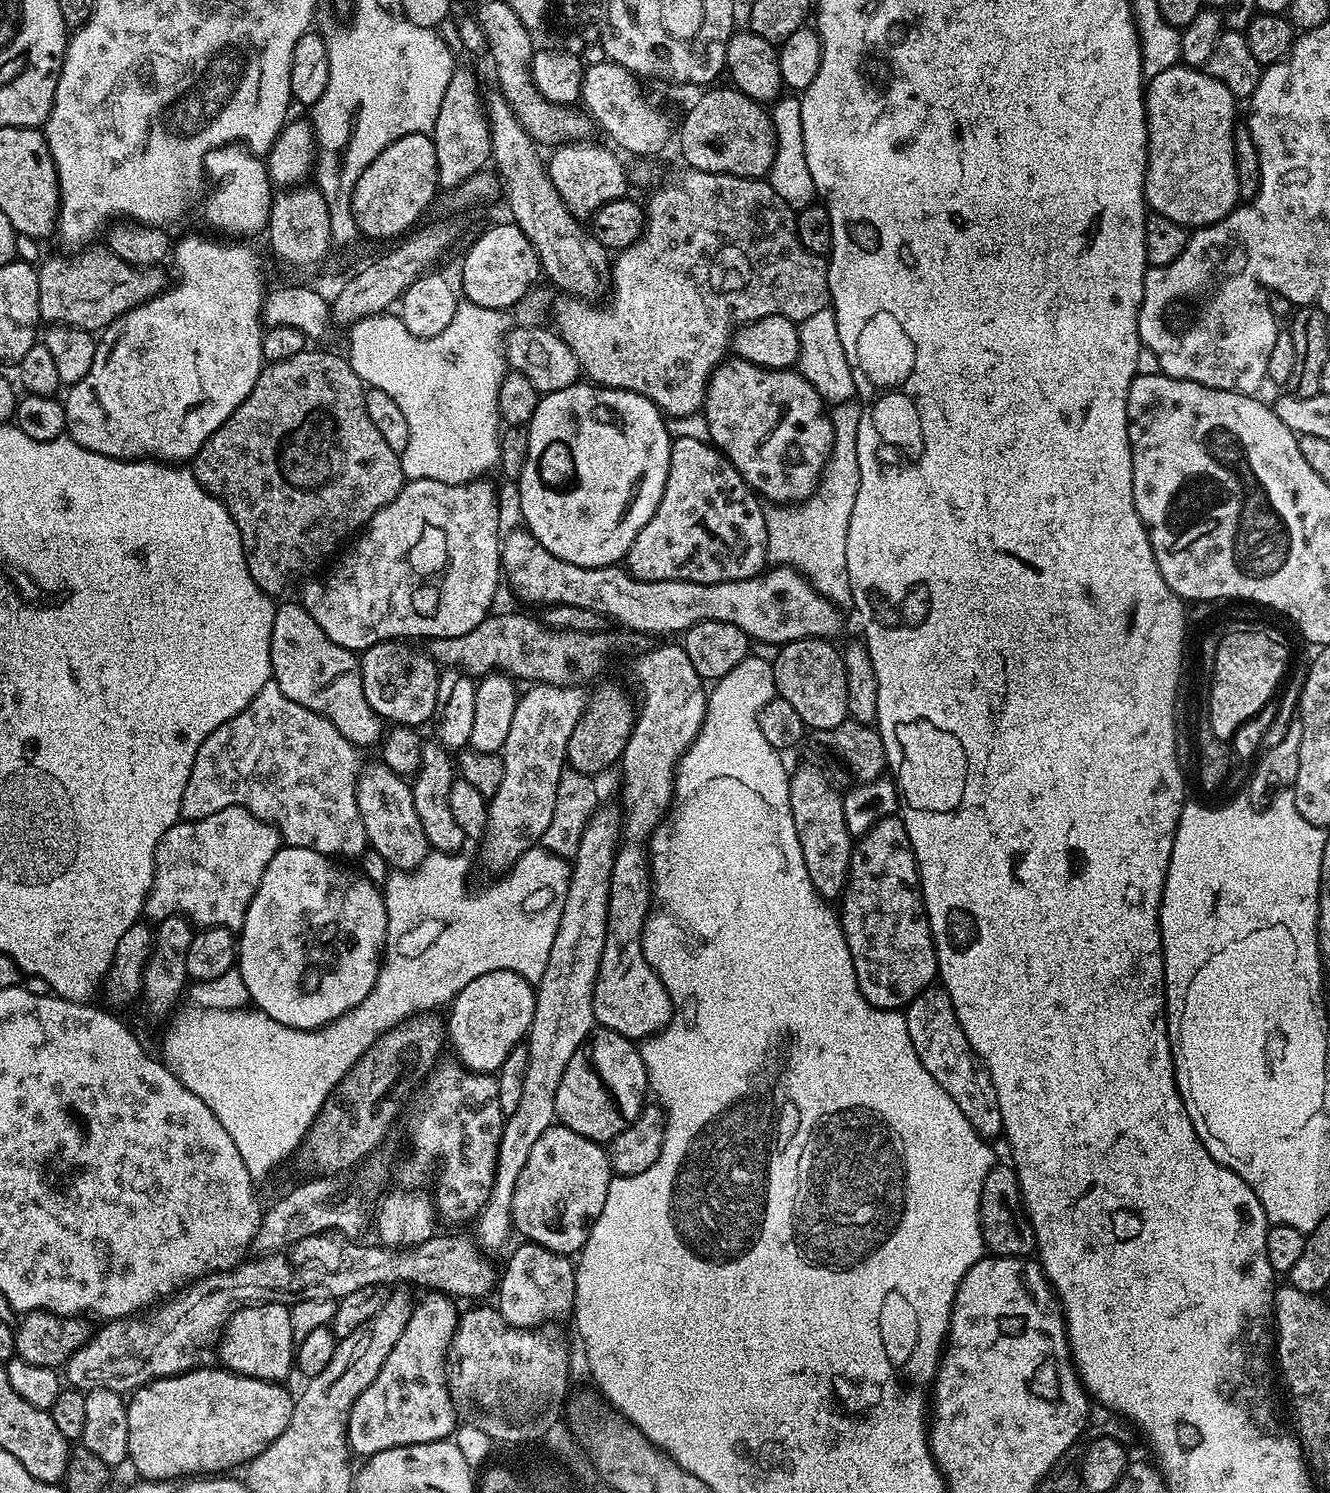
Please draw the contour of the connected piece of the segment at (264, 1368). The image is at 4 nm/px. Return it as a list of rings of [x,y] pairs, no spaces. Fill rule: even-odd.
[[[249,1303],[236,1309],[222,1328],[218,1341],[219,1363],[239,1376],[287,1381],[287,1376],[294,1372],[294,1353],[297,1351],[294,1334],[290,1334],[289,1305]]]

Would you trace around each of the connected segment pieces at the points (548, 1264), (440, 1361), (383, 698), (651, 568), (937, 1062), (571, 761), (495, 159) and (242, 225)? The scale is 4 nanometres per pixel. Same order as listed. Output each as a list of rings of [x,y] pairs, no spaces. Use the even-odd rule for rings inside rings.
[[[527,1242],[512,1252],[508,1265],[498,1276],[498,1307],[502,1318],[515,1328],[539,1328],[551,1325],[564,1316],[576,1303],[576,1265],[560,1252],[551,1252],[546,1246]]]
[[[428,1294],[424,1301],[417,1303],[412,1309],[412,1317],[402,1330],[402,1338],[398,1338],[394,1350],[382,1362],[382,1370],[378,1370],[378,1378],[358,1394],[348,1419],[348,1446],[353,1457],[367,1458],[382,1450],[390,1450],[398,1444],[425,1444],[451,1437],[452,1427],[458,1424],[458,1413],[451,1394],[448,1393],[446,1375],[446,1357],[448,1344],[456,1332],[457,1301],[447,1294]]]
[[[383,640],[380,644],[370,646],[358,660],[358,678],[362,682],[362,690],[366,694],[366,702],[379,714],[381,720],[396,726],[421,726],[436,715],[438,702],[438,682],[441,669],[427,651],[411,648],[411,643],[398,640]]]
[[[675,438],[670,450],[670,470],[662,502],[654,518],[638,530],[638,538],[626,557],[628,573],[639,580],[689,580],[699,584],[717,584],[727,580],[745,580],[765,571],[768,560],[765,505],[749,488],[736,467],[719,448],[698,438]]]
[[[933,986],[919,992],[906,1006],[904,1017],[906,1030],[910,1030],[910,1042],[914,1042],[918,1058],[922,1066],[926,1066],[930,1078],[958,1102],[958,1110],[970,1118],[970,1126],[974,1126],[976,1133],[985,1138],[999,1137],[1004,1127],[1002,1110],[998,1110],[998,1094],[980,1056],[970,1042],[966,1042],[966,1034],[958,1022],[948,991],[942,986]]]
[[[608,684],[605,688],[600,688],[595,693],[591,693],[590,699],[584,709],[578,726],[574,726],[574,734],[570,734],[570,742],[568,743],[568,755],[566,764],[571,771],[581,772],[593,778],[599,777],[599,772],[604,772],[608,767],[615,765],[619,761],[620,756],[626,750],[626,742],[632,733],[632,723],[636,720],[636,708],[634,700],[628,696],[624,696],[624,692],[616,684]]]
[[[498,90],[485,91],[482,96],[484,112],[488,115],[488,129],[492,135],[491,163],[495,171],[502,177],[502,196],[508,199],[508,208],[512,211],[511,223],[516,224],[526,238],[530,238],[530,246],[536,248],[540,259],[540,270],[545,277],[549,276],[558,287],[562,288],[574,298],[596,298],[600,291],[607,289],[610,284],[610,252],[603,248],[598,241],[592,237],[591,231],[584,228],[581,221],[562,202],[562,194],[554,190],[554,182],[548,177],[548,165],[545,157],[540,157],[541,149],[538,147],[532,135],[518,122],[510,102],[506,102],[504,95]]]
[[[235,143],[224,144],[204,156],[204,171],[211,185],[203,201],[204,216],[228,238],[252,238],[255,232],[263,233],[268,226],[274,199],[274,185],[268,176],[268,165],[261,157]]]

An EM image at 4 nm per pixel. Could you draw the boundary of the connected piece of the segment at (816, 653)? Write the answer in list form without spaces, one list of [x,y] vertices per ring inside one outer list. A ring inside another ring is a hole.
[[[824,638],[791,640],[772,660],[777,697],[794,706],[808,730],[830,730],[849,719],[844,657],[841,649],[832,644]]]

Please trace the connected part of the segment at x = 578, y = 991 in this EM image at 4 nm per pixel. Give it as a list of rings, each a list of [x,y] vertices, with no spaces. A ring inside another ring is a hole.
[[[597,807],[596,813],[590,818],[590,822],[586,826],[586,830],[582,830],[582,842],[578,844],[576,855],[570,860],[570,875],[568,878],[568,889],[566,890],[566,906],[562,906],[562,914],[558,922],[558,934],[554,938],[554,946],[550,946],[550,958],[546,962],[546,974],[542,974],[542,978],[535,985],[536,1009],[533,1014],[532,1027],[529,1029],[526,1037],[526,1047],[528,1049],[528,1066],[526,1068],[526,1082],[522,1084],[522,1099],[518,1101],[518,1110],[514,1110],[514,1114],[506,1117],[504,1129],[500,1132],[500,1141],[498,1142],[498,1150],[496,1151],[496,1169],[494,1170],[494,1182],[490,1190],[490,1198],[480,1208],[480,1215],[474,1221],[476,1233],[474,1239],[485,1253],[493,1254],[508,1240],[508,1235],[513,1235],[512,1227],[512,1203],[514,1202],[514,1186],[518,1186],[518,1176],[522,1174],[522,1170],[526,1167],[526,1161],[530,1158],[530,1149],[534,1146],[534,1142],[538,1142],[538,1138],[542,1138],[542,1134],[546,1134],[546,1130],[557,1123],[556,1119],[556,1099],[558,1098],[558,1082],[562,1082],[562,1074],[566,1074],[566,1066],[570,1063],[570,1058],[574,1058],[574,1050],[578,1050],[578,1046],[584,1044],[584,1039],[594,1031],[596,1019],[594,1018],[594,986],[598,978],[598,966],[602,962],[602,950],[606,946],[606,926],[608,925],[608,899],[610,898],[610,878],[614,870],[614,858],[616,857],[616,849],[622,843],[622,812],[619,807],[604,808]]]

